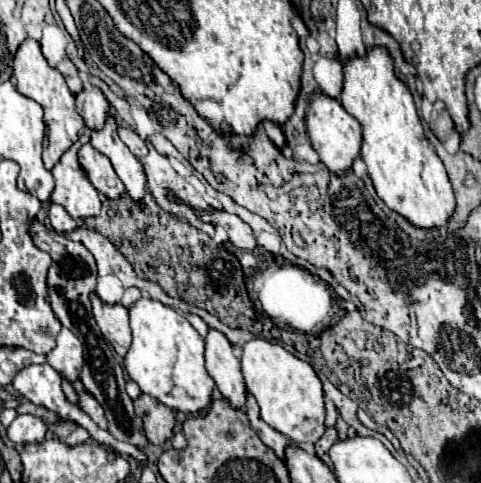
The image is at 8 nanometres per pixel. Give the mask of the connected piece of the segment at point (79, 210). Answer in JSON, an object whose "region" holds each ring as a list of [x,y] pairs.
{"region":[[[85,131],[81,141],[75,143],[75,147],[71,147],[71,151],[67,151],[61,161],[53,167],[55,191],[51,195],[51,203],[61,205],[73,219],[95,217],[101,211],[99,191],[91,185],[77,161],[77,151],[87,141],[89,131]]]}

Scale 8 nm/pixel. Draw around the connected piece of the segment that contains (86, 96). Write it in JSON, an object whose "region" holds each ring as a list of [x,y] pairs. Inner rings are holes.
{"region":[[[83,87],[75,95],[75,105],[77,105],[77,111],[85,119],[85,125],[89,129],[103,127],[105,117],[109,113],[109,103],[99,87]]]}

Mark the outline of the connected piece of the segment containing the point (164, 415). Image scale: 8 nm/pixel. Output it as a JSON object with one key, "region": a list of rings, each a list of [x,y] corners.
{"region":[[[141,393],[141,397],[137,397],[133,401],[133,405],[135,405],[135,413],[143,419],[147,439],[153,445],[163,445],[173,435],[175,413],[167,405],[159,403],[143,393]]]}

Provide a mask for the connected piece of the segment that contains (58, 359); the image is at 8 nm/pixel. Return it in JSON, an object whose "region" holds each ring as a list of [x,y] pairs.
{"region":[[[61,327],[55,341],[57,341],[57,345],[55,345],[55,349],[49,351],[47,363],[51,367],[55,367],[69,381],[79,379],[79,367],[83,363],[83,345],[81,345],[79,337],[75,333],[71,333],[69,329]]]}

